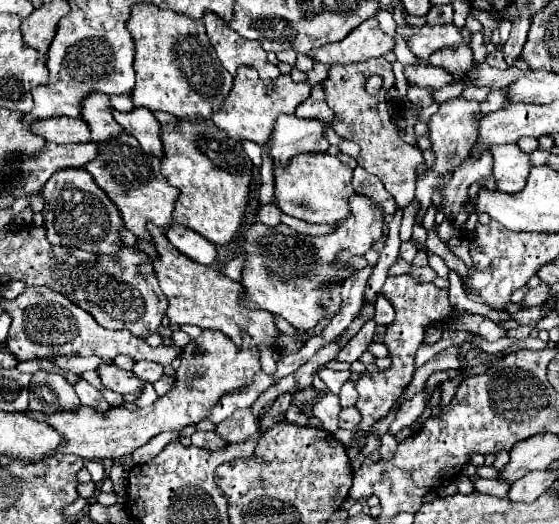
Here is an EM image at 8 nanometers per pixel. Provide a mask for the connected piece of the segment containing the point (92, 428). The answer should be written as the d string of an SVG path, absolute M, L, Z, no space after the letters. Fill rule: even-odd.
M203 331L197 339L185 345L181 355L181 367L177 369L177 381L169 395L159 397L153 405L145 409L127 409L113 407L107 413L99 413L91 407L79 407L75 411L61 413L33 413L25 411L27 417L47 423L61 435L61 445L55 449L57 453L73 453L85 461L103 461L103 459L119 459L137 447L145 445L149 439L163 431L181 431L187 425L199 423L211 411L211 407L219 401L221 395L251 385L255 373L261 369L259 351L249 335L243 337L241 347L237 347L227 335L221 331Z

